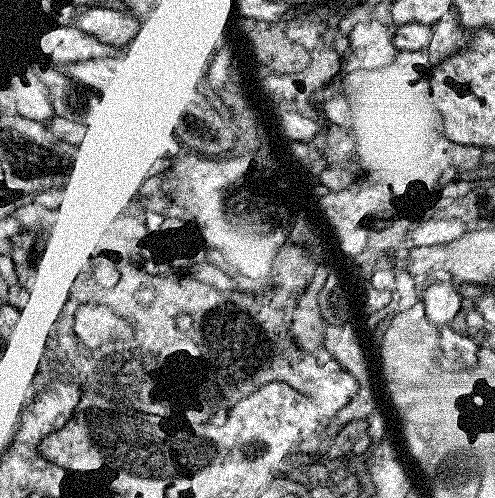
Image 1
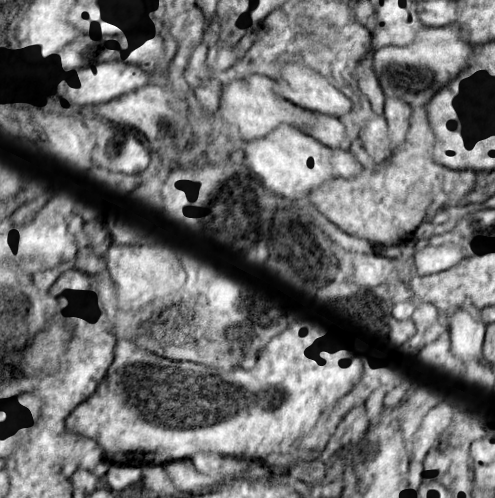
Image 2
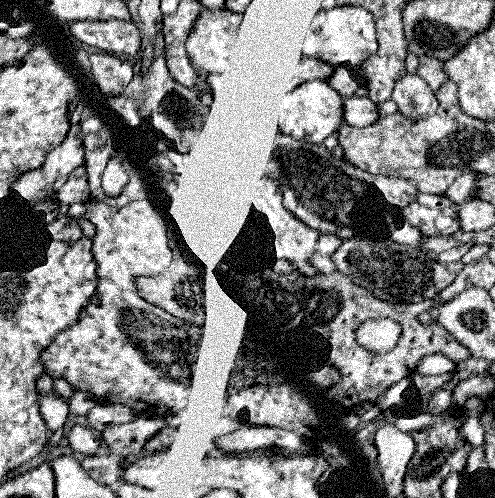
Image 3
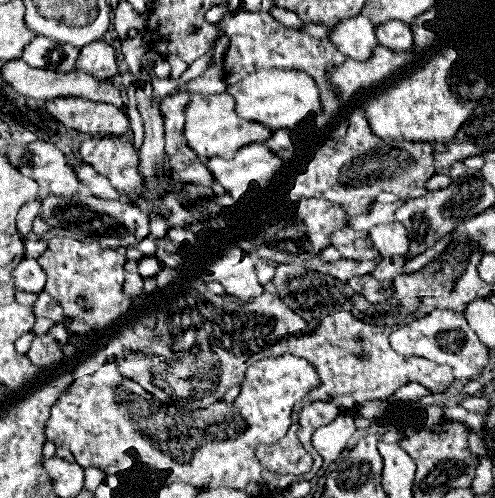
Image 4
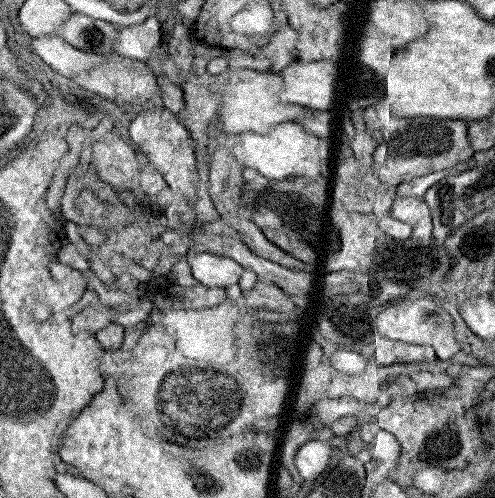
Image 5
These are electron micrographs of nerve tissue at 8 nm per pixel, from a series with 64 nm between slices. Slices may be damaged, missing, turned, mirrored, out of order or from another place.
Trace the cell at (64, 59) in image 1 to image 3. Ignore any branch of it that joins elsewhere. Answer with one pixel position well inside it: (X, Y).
(74, 5)

